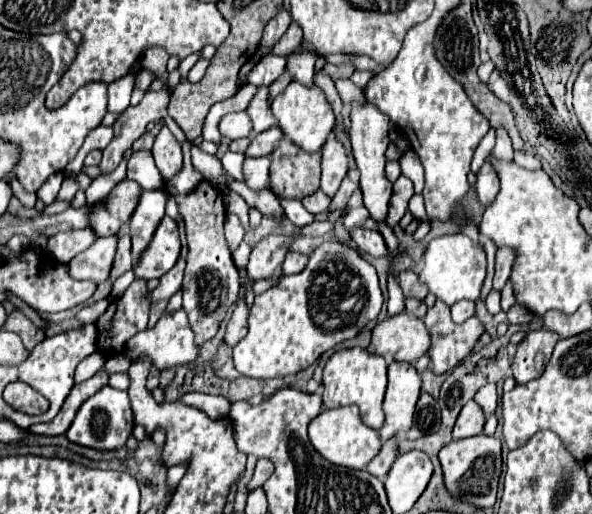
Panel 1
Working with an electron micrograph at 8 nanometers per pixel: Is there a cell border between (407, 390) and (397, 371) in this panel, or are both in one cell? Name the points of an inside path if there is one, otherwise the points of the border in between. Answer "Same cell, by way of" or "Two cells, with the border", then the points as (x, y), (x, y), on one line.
Same cell, by way of (403, 380)

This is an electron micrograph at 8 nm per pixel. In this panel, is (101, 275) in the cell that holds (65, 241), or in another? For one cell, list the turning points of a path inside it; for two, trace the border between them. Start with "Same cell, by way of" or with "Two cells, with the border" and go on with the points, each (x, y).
Two cells, with the border (66, 265), (81, 251), (88, 249), (98, 238)

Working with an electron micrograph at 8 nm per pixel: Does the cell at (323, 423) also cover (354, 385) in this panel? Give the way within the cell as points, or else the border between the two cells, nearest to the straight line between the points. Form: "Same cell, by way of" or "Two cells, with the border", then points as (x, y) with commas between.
Two cells, with the border (322, 410), (331, 410), (351, 405), (357, 406), (363, 423), (371, 427), (371, 429), (378, 431)

